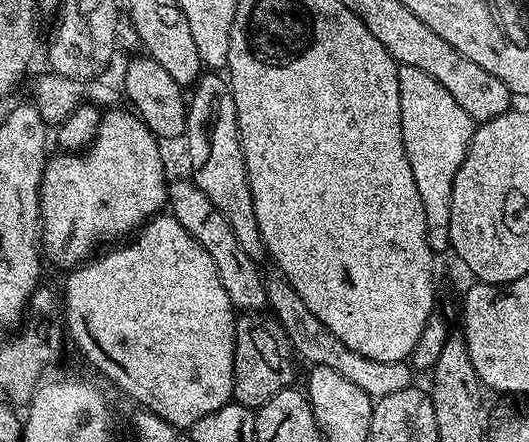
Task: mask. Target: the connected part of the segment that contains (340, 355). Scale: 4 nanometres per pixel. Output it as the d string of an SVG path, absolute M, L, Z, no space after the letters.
M281 276L266 278L266 305L269 313L277 318L278 323L284 328L286 338L290 341L291 351L297 357L299 354L306 364L332 368L340 372L340 376L352 380L352 384L356 384L356 388L361 388L372 400L392 396L392 392L400 392L412 385L412 378L410 378L412 367L409 361L368 360L368 356L360 356L360 352L352 352L352 348L348 348L344 340L340 340L340 336L332 336L332 332L328 332L328 328L324 328L324 324L316 320L316 315L310 311L308 304L300 300L296 288L292 288L292 284L285 278Z

